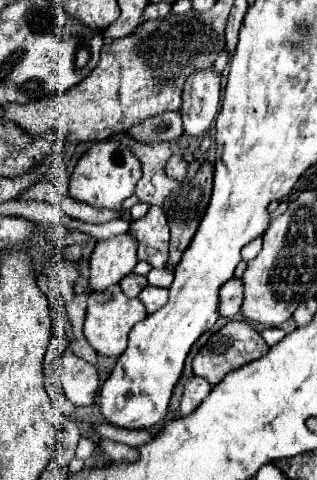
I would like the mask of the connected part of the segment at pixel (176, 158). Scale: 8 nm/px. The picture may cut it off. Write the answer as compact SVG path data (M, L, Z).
M172 155L164 165L164 173L176 181L182 181L188 173L188 161L182 159L180 155Z

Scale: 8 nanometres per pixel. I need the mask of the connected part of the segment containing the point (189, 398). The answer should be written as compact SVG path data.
M192 377L186 381L184 385L184 393L182 393L182 401L180 401L180 411L182 415L192 413L192 409L196 409L196 405L200 405L200 401L210 393L212 385L208 385L206 379L202 377Z

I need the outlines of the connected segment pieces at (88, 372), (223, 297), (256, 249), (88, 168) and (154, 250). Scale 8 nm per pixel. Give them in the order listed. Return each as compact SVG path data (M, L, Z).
M70 349L60 353L60 361L56 365L56 375L60 379L60 387L68 401L74 405L92 405L96 401L98 391L98 371L94 365L76 357Z
M240 279L226 281L220 287L220 301L218 301L218 315L220 317L232 319L238 313L240 301L242 301L242 291L244 291L244 287L242 287Z
M258 237L256 241L252 241L252 243L248 243L244 249L242 249L242 259L248 263L248 261L252 261L258 253L260 253L260 249L262 249L262 239Z
M102 141L90 147L78 161L72 179L70 179L70 191L68 195L76 201L82 201L96 209L112 209L120 211L122 201L134 195L134 187L140 179L140 163L136 161L134 153L126 145L118 145L112 141Z
M150 207L148 215L134 221L130 233L138 239L138 259L150 263L152 267L168 265L168 219L162 207Z

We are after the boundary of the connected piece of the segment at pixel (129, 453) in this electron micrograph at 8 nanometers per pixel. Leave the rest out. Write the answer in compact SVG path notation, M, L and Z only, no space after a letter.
M100 439L98 445L104 449L104 455L114 459L114 461L134 461L136 459L136 449L126 445L126 443L118 443L118 441L110 441L110 439Z

